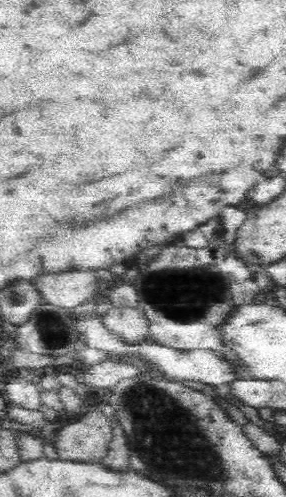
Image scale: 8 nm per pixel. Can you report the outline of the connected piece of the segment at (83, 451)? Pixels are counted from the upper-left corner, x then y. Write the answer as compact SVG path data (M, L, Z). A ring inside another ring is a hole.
M105 409L85 413L77 421L68 424L54 442L59 458L65 462L93 462L99 464L107 456L114 425Z

